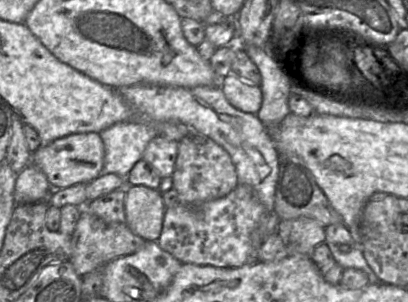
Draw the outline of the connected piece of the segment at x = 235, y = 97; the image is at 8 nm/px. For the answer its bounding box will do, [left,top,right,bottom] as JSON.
[221,73,263,115]

